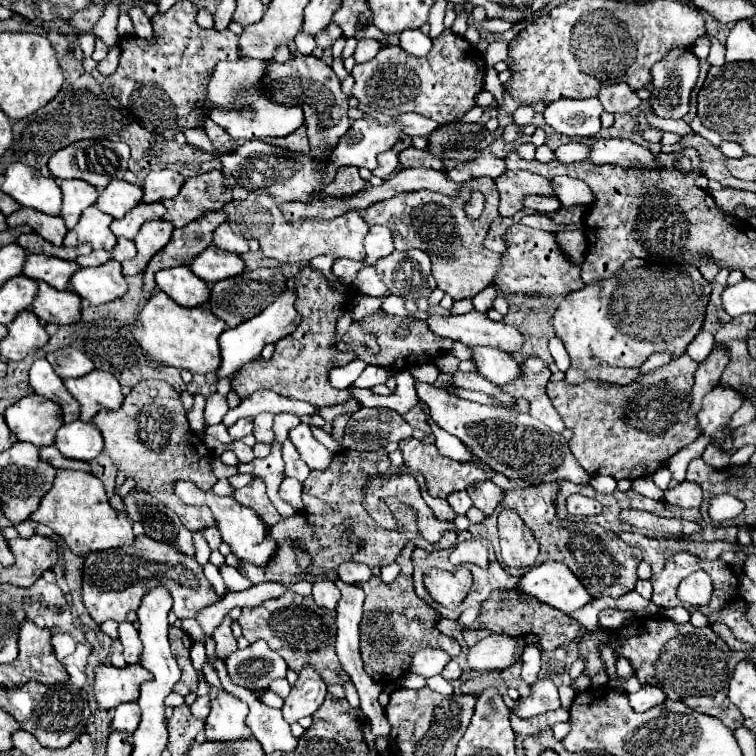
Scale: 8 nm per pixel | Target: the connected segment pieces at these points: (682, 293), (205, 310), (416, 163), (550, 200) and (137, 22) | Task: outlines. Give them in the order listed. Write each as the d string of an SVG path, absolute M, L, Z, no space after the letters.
M630 259L614 277L588 283L584 289L566 295L556 309L554 331L564 341L564 347L572 359L572 367L576 369L640 367L656 351L672 351L676 357L684 355L688 343L702 327L710 291L712 285L694 265L656 265L644 259Z
M154 291L148 301L144 301L130 323L130 331L148 359L170 365L176 369L188 369L192 373L214 373L220 367L220 347L218 335L226 329L226 323L218 319L208 305L182 307L174 303L166 293Z
M408 147L400 151L400 163L402 167L430 167L430 169L442 169L440 161L432 159L426 151L418 151L414 147Z
M528 195L524 198L523 205L539 213L554 212L562 207L557 197L545 197L539 195Z
M132 7L128 11L132 23L134 23L134 29L136 29L136 35L142 37L142 39L152 39L154 37L154 29L150 25L150 19L144 15L144 11L140 7Z

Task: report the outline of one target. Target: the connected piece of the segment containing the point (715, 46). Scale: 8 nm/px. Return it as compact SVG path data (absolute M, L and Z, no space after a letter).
M706 33L704 37L708 37L708 39L712 41L712 45L710 45L710 55L708 55L708 63L710 63L710 65L722 65L722 63L724 63L724 51L726 51L726 47L724 47L716 37L712 37L710 33Z

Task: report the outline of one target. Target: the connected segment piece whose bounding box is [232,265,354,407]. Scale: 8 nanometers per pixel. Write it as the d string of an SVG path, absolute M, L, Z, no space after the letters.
M308 265L302 267L296 275L296 287L296 311L302 317L300 325L294 333L276 341L276 351L272 359L266 361L258 357L256 361L248 363L238 375L234 375L232 391L240 399L246 399L260 389L268 389L282 397L306 401L316 407L344 403L348 399L348 393L332 389L328 383L328 371L334 367L334 359L338 359L340 363L350 363L354 359L352 353L342 353L336 349L336 319L342 315L344 295L330 289L328 281L318 271L312 271Z

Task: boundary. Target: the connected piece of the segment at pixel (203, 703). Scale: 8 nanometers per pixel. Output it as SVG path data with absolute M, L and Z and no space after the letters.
M198 697L192 705L190 705L192 713L200 719L206 719L208 717L208 711L210 711L210 703L208 703L208 697Z

